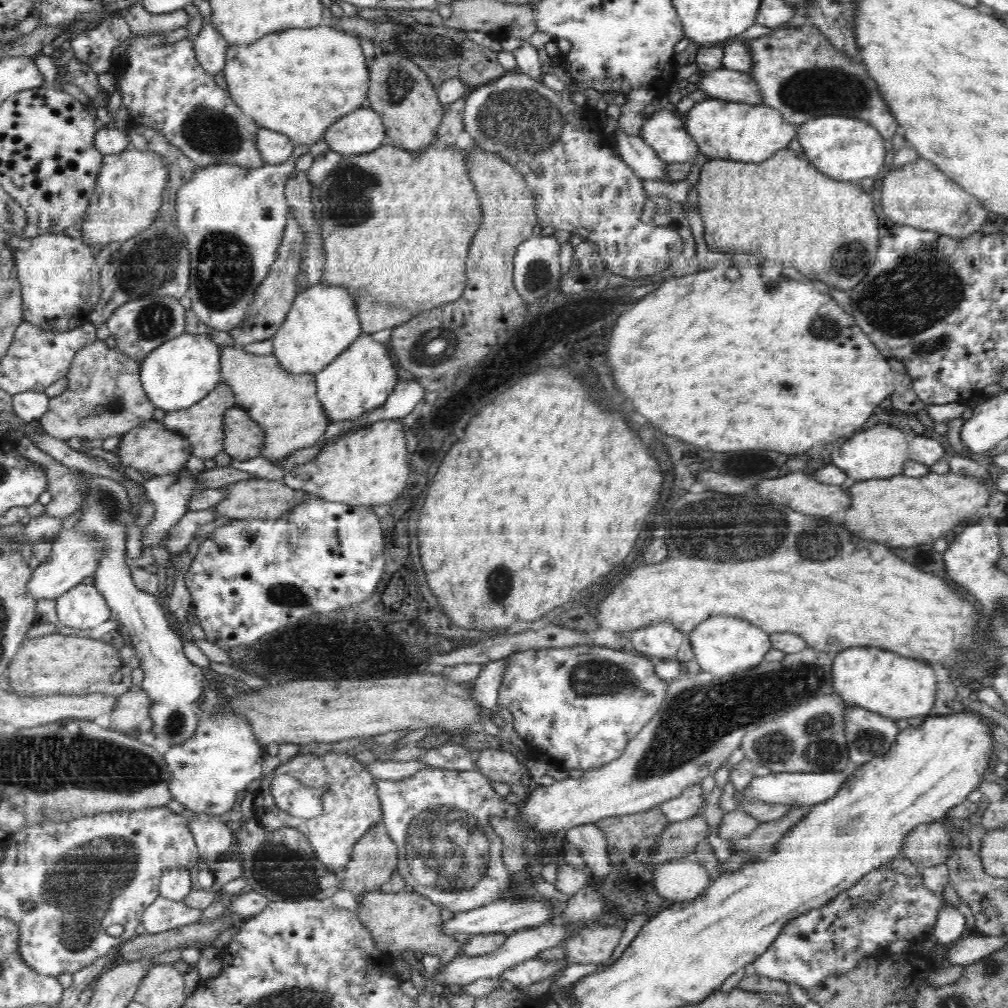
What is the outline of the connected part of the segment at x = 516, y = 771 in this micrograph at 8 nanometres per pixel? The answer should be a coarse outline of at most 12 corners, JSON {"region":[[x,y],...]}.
{"region":[[494,748],[476,756],[476,769],[492,782],[523,782],[518,758]]}

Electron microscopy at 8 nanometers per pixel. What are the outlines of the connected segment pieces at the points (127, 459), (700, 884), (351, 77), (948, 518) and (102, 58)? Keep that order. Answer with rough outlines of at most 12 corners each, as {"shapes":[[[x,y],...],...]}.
{"shapes":[[[150,418],[122,434],[115,460],[162,476],[186,466],[191,441]],[[694,857],[662,863],[652,872],[658,896],[692,901],[711,885]],[[328,24],[230,41],[220,74],[296,146],[360,105],[358,38]],[[979,473],[851,484],[848,530],[888,546],[986,512]],[[124,16],[72,35],[75,60],[112,70],[112,49],[130,29]]]}

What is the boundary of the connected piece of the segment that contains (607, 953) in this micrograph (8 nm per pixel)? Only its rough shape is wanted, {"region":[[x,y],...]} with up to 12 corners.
{"region":[[590,925],[562,946],[568,964],[604,966],[623,928]]}

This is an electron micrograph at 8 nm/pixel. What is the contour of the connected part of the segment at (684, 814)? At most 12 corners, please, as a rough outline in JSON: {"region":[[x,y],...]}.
{"region":[[700,786],[660,802],[669,823],[688,820],[701,806]]}

